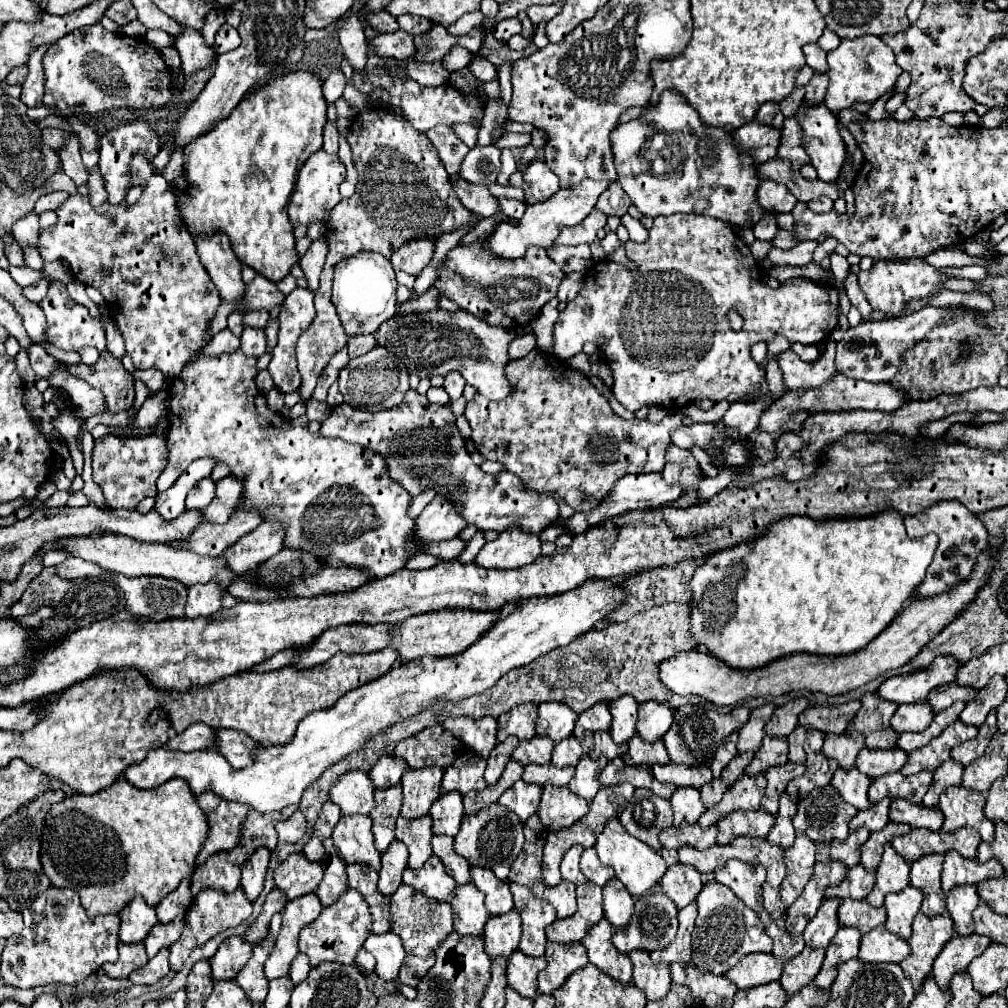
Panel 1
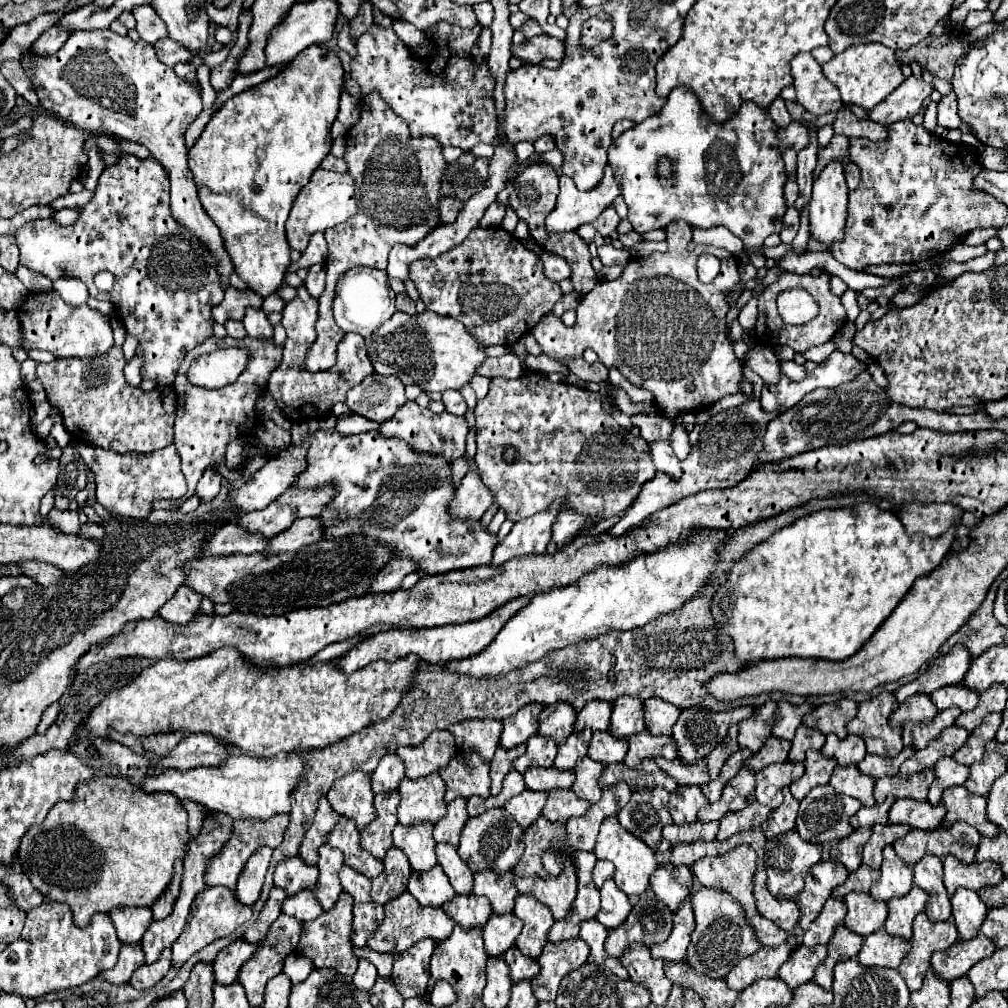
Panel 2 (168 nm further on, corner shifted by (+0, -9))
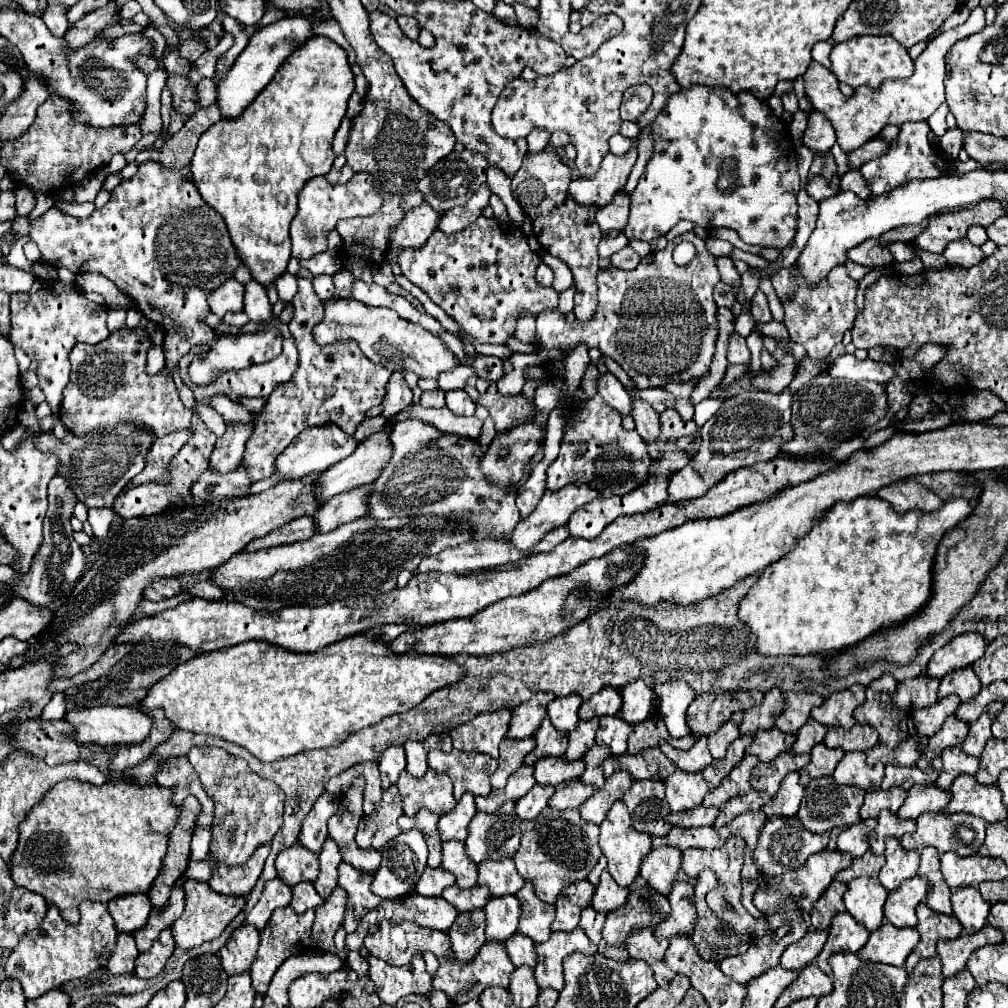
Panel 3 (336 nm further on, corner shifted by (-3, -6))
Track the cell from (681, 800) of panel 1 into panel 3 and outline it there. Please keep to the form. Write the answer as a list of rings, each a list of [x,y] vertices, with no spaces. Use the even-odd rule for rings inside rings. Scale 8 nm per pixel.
[[[677,768],[671,778],[665,778],[665,798],[673,812],[697,808],[709,790],[711,784],[703,778],[701,772],[687,774]]]

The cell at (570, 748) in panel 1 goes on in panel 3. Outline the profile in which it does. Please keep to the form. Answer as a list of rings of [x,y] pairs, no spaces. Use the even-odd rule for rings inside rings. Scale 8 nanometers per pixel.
[[[599,718],[581,720],[573,732],[567,734],[569,746],[565,752],[565,760],[579,760],[583,754],[595,744],[595,732],[599,728]]]

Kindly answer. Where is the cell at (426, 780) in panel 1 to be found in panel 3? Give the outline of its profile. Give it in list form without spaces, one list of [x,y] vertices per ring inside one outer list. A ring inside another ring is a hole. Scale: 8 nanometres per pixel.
[[[427,770],[423,778],[415,778],[403,772],[397,786],[403,796],[403,812],[407,816],[415,816],[421,808],[429,808],[443,816],[457,804],[453,798],[453,784],[447,774]]]

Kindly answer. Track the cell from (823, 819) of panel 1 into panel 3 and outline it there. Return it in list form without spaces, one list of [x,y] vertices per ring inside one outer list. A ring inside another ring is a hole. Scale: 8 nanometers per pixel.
[[[831,776],[827,778],[817,778],[815,782],[807,784],[801,808],[797,812],[799,820],[803,822],[805,828],[809,828],[815,834],[821,834],[825,830],[833,830],[833,828],[845,828],[845,826],[853,826],[855,822],[859,822],[859,808],[863,804],[863,796],[865,790],[857,788],[857,786],[839,786]]]

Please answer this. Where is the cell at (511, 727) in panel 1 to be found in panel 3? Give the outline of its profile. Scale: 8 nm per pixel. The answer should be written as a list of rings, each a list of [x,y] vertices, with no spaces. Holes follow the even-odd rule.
[[[539,692],[531,696],[531,700],[519,704],[513,710],[513,718],[509,724],[507,736],[511,738],[529,738],[539,728],[539,722],[547,716],[547,706],[555,696],[551,692]]]

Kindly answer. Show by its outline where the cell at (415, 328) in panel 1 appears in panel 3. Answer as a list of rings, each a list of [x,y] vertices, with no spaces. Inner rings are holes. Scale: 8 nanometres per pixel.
[[[329,298],[323,300],[323,318],[315,324],[313,336],[319,346],[355,340],[361,348],[361,352],[375,364],[385,366],[391,372],[411,370],[419,378],[437,378],[441,372],[453,370],[459,366],[457,358],[445,348],[445,344],[421,328],[419,324],[413,324],[409,320],[403,320],[397,316],[395,310],[389,308],[373,308],[363,302],[357,302],[353,298]]]

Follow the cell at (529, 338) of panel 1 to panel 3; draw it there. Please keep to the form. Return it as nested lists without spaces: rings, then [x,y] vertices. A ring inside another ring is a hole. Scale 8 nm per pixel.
[[[457,366],[453,372],[449,370],[447,374],[441,374],[437,378],[437,384],[441,390],[455,390],[455,388],[463,388],[465,386],[465,380],[473,374],[471,368],[465,368],[465,366]]]

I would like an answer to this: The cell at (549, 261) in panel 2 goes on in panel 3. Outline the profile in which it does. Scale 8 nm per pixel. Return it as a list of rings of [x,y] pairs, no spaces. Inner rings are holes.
[[[541,262],[539,268],[537,268],[535,278],[537,278],[537,282],[539,282],[541,286],[551,286],[551,282],[553,282],[553,270],[551,270],[547,264]]]

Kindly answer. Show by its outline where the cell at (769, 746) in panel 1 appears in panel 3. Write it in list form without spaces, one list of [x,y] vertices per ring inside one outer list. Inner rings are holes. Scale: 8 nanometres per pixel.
[[[779,728],[757,730],[751,746],[747,746],[747,754],[755,754],[761,762],[771,762],[777,754],[789,752],[793,748],[795,736],[781,732]]]

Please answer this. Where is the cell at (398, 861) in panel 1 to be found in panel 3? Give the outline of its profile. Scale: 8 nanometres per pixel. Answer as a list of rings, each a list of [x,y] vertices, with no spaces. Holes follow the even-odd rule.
[[[419,830],[401,832],[391,842],[387,842],[387,846],[383,846],[381,854],[383,854],[383,862],[373,876],[371,892],[375,892],[379,898],[391,898],[391,900],[413,892],[415,884],[419,882],[419,878],[427,866],[427,844],[425,844],[423,834]]]

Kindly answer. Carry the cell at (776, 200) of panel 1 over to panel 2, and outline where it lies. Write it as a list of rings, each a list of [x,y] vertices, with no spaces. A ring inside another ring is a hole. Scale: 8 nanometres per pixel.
[[[786,181],[784,185],[784,199],[786,199],[786,207],[792,207],[794,201],[798,199],[800,191],[798,191],[798,183],[796,181]]]

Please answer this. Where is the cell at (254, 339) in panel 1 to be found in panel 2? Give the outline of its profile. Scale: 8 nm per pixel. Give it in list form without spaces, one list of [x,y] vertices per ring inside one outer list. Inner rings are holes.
[[[248,309],[242,323],[248,331],[248,337],[256,337],[262,341],[272,339],[272,325],[270,325],[270,321],[262,309]]]

